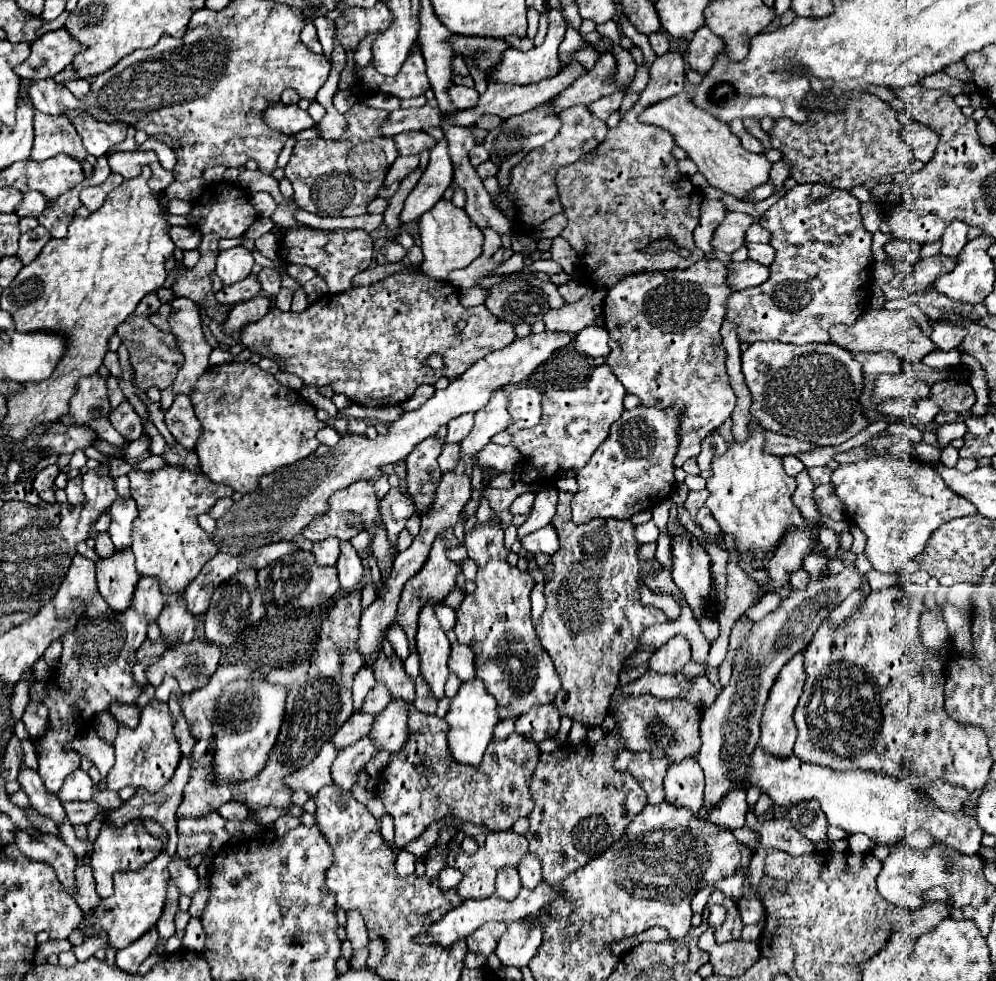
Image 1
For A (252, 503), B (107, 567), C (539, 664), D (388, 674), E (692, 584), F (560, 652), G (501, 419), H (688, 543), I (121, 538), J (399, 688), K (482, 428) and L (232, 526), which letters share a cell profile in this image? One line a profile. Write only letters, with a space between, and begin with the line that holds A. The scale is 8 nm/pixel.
A L
B
C
D J
E H
F
G K
I

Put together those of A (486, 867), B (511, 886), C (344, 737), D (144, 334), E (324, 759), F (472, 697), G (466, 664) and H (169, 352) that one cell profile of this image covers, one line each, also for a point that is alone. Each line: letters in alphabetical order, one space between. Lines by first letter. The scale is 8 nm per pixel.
A
B
C
D H
E
F
G

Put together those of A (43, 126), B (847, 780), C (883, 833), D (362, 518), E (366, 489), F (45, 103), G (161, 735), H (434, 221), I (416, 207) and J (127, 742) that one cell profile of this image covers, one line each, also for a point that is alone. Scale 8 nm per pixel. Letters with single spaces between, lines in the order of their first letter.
A
B C
D E
F
G J
H
I

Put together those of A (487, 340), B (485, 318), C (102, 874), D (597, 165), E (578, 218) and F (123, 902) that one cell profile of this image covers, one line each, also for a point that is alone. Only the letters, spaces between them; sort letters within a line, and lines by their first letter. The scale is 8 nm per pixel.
A B
C
D E
F

